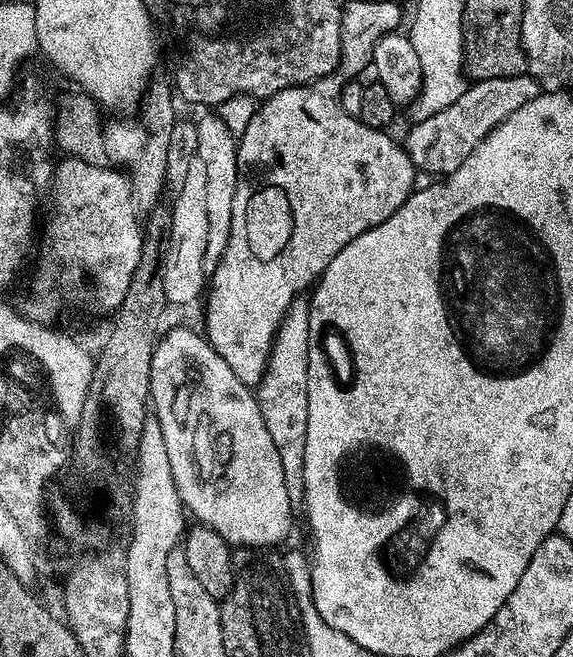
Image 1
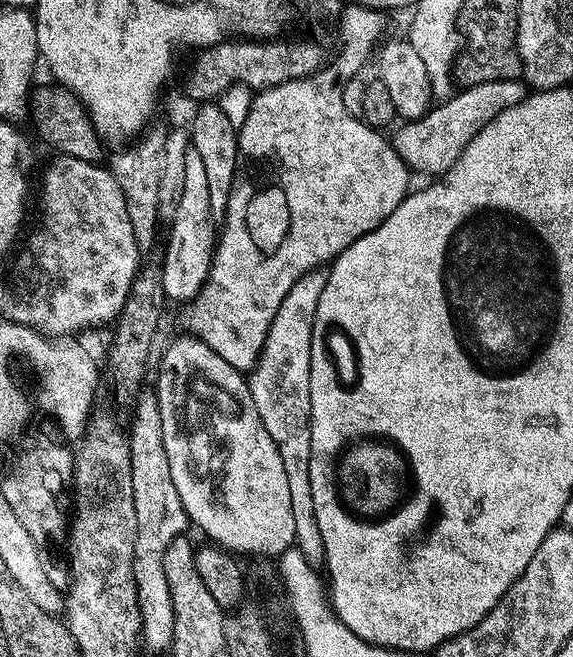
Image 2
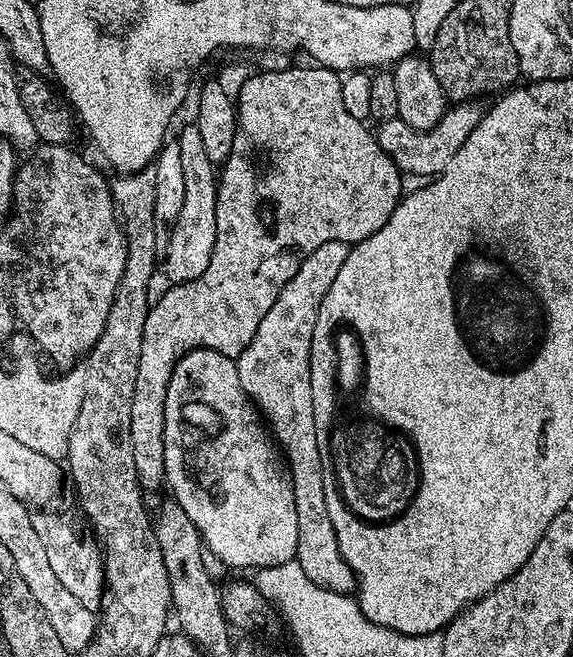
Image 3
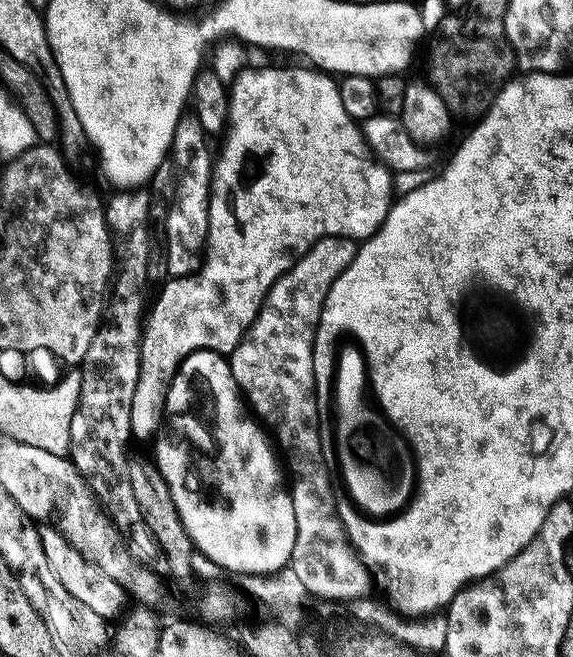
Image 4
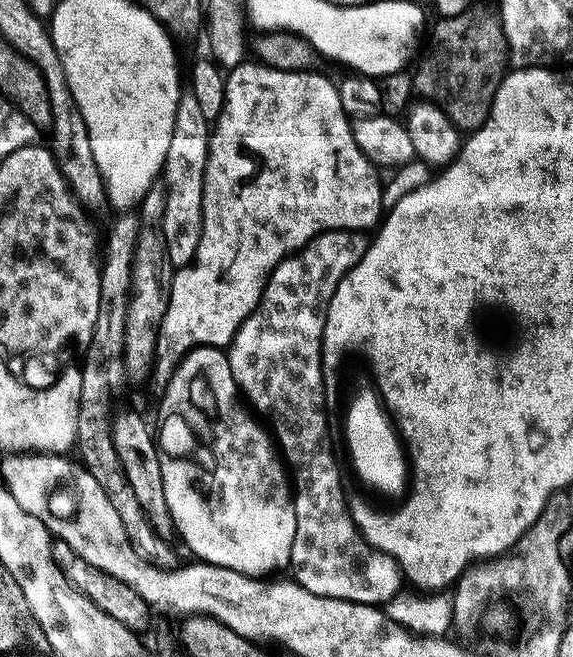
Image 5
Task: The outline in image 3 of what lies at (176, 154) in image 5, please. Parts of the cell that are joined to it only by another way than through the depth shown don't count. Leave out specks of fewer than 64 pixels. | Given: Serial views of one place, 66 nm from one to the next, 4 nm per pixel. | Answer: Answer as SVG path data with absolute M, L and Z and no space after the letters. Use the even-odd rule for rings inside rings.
M188 122L175 143L181 151L184 193L176 217L170 224L172 233L168 236L168 253L162 256L162 272L164 270L172 284L189 284L204 273L206 266L210 266L210 254L214 250L216 237L218 174L206 158L206 146L202 143L202 134L198 134L195 123Z

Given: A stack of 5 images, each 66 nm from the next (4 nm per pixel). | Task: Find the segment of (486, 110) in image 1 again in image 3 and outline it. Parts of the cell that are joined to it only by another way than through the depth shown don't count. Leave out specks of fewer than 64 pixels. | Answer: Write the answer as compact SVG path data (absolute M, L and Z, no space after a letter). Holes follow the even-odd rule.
M476 100L453 103L445 111L438 126L434 126L429 132L414 130L399 118L384 118L379 121L380 129L375 129L374 135L378 146L396 163L401 173L432 174L437 177L446 170L446 166L450 166L450 158L454 158L454 154L462 150L474 126L478 126L478 122L483 118L486 108L480 104L483 103Z

